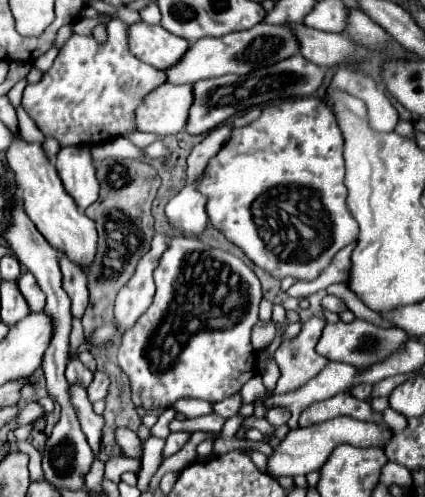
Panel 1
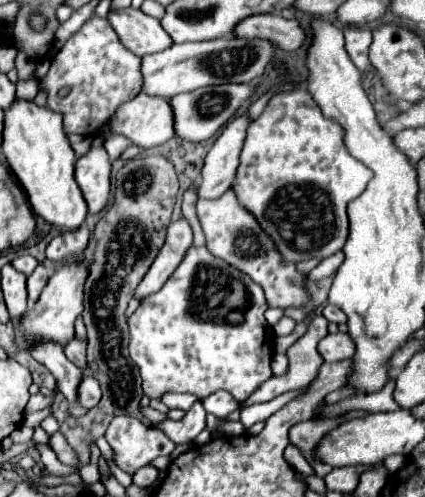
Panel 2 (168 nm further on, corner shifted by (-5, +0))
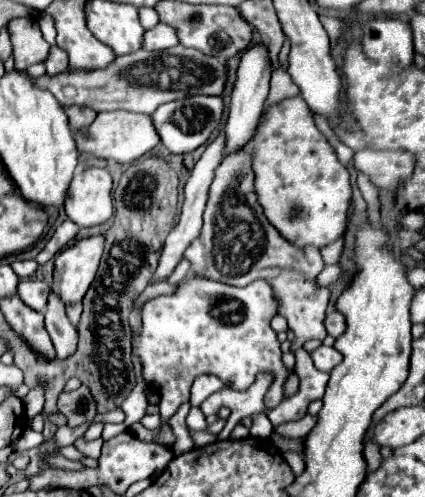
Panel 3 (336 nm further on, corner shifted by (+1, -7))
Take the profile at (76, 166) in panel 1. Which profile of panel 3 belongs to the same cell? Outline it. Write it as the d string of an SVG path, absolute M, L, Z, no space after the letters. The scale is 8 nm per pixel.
M86 168L70 182L64 210L82 228L104 224L114 214L112 176L106 168Z

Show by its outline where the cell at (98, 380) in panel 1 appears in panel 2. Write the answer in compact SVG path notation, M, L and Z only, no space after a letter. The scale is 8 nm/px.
M86 375L78 387L78 403L86 409L92 409L98 405L102 397L102 391L100 391L100 385L98 385L98 379Z

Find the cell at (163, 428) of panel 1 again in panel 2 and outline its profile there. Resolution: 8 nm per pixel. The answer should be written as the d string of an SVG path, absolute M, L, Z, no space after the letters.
M126 415L114 417L108 425L106 441L114 447L118 467L130 475L158 455L170 455L176 447L162 429L144 425L142 421Z

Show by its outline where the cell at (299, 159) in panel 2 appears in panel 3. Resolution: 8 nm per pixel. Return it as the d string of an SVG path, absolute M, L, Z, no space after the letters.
M294 96L268 108L252 144L256 194L272 226L300 248L324 248L338 240L346 230L346 210L352 198L350 176L316 128L306 102Z

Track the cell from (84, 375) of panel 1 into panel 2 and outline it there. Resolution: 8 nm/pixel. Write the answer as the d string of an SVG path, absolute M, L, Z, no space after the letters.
M72 339L66 347L64 347L64 353L66 357L78 365L80 369L86 367L86 343L84 341L78 341L78 339Z

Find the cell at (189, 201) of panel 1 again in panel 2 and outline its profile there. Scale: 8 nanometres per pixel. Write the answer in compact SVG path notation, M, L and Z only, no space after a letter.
M246 115L232 119L210 147L202 167L202 183L198 187L200 199L214 199L230 189L238 167L238 155L246 137L246 127Z

